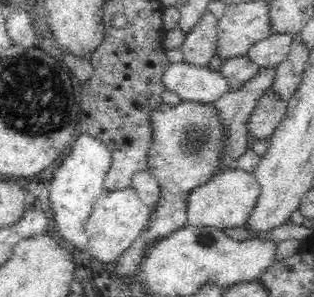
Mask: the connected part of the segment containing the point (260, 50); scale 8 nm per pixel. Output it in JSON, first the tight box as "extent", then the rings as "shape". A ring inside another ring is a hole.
{"extent":[245,33,292,67],"shape":[[[272,33],[267,39],[251,45],[245,54],[259,66],[276,67],[286,59],[292,41],[290,34]]]}

